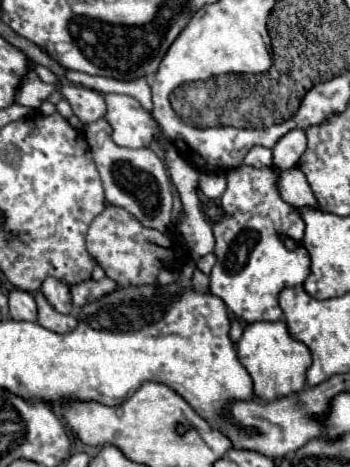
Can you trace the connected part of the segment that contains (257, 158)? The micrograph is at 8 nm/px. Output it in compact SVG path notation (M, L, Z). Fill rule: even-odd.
M252 147L246 153L244 163L252 167L272 167L272 151L266 147Z

